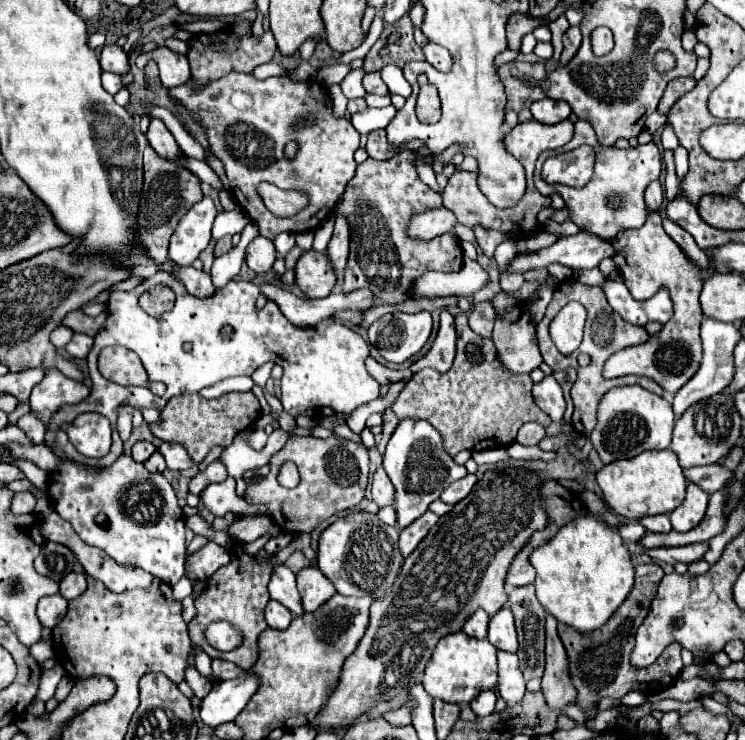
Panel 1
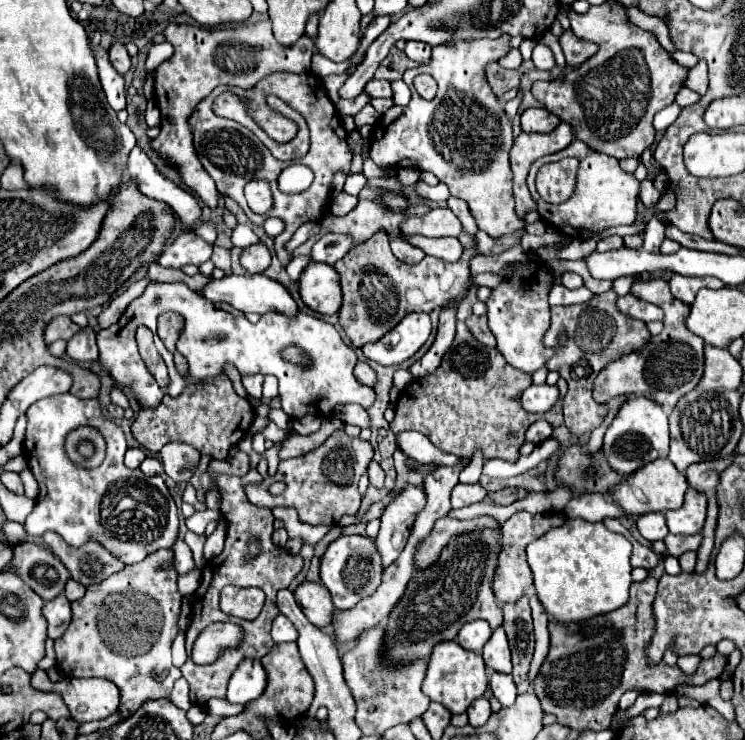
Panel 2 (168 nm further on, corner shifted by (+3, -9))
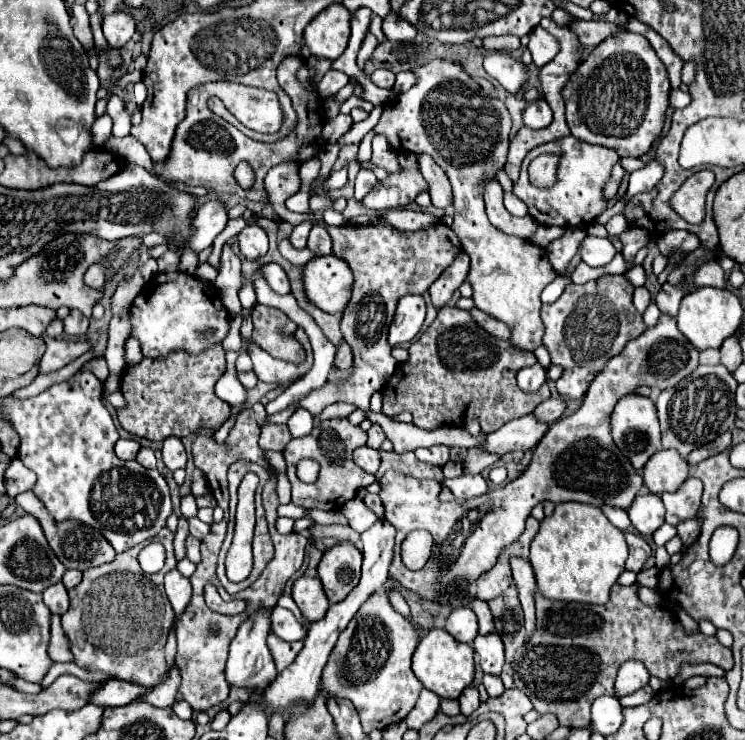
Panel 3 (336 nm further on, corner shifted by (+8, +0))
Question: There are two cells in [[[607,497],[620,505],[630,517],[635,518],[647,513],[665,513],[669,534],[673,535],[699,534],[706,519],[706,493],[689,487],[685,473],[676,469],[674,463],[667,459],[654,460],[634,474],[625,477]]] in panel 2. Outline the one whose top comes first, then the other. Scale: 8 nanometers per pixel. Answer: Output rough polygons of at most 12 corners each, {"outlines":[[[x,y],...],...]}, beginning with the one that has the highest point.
{"outlines":[[[670,460],[625,477],[607,497],[630,517],[682,506],[689,484]],[[688,487],[680,508],[665,513],[669,534],[699,534],[706,493]]]}

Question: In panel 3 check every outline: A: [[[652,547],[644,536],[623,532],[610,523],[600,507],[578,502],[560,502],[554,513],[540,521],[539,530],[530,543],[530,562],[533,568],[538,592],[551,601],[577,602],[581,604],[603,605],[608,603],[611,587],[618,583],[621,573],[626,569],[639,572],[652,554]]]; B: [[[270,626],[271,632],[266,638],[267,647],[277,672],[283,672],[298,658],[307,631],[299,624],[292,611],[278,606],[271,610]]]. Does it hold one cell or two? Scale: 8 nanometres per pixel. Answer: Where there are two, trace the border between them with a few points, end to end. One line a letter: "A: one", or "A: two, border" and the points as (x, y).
A: two, border (624, 532), (623, 536), (628, 550), (627, 558), (624, 562), (625, 569)
B: two, border (271, 632), (285, 640), (303, 640)

